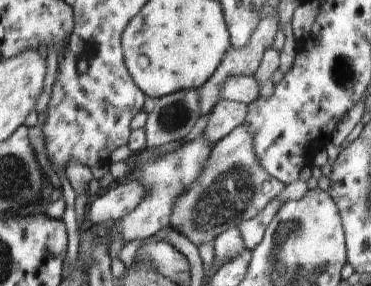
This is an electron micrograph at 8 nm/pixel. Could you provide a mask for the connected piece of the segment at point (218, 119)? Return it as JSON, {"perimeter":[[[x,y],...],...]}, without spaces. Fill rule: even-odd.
{"perimeter":[[[222,98],[209,113],[209,120],[203,131],[206,143],[212,146],[226,137],[246,119],[247,105]]]}

